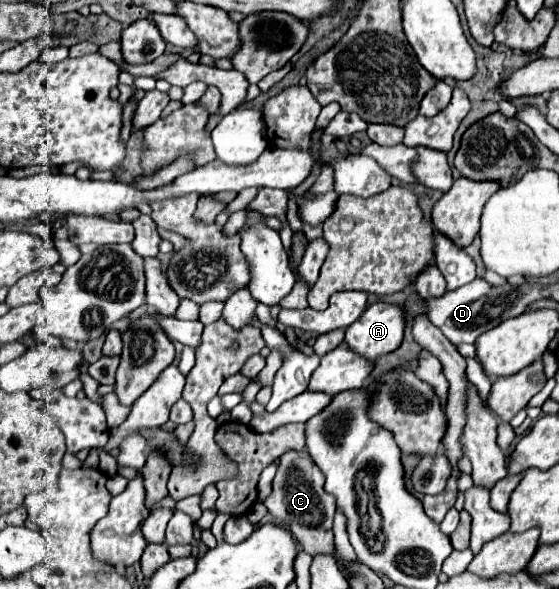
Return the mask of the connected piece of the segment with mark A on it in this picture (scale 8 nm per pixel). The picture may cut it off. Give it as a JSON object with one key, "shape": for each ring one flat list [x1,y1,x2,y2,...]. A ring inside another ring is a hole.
{"shape":[[373,303,363,315,347,327,345,343,351,351,375,361,395,351,403,341,403,309,389,303]]}

